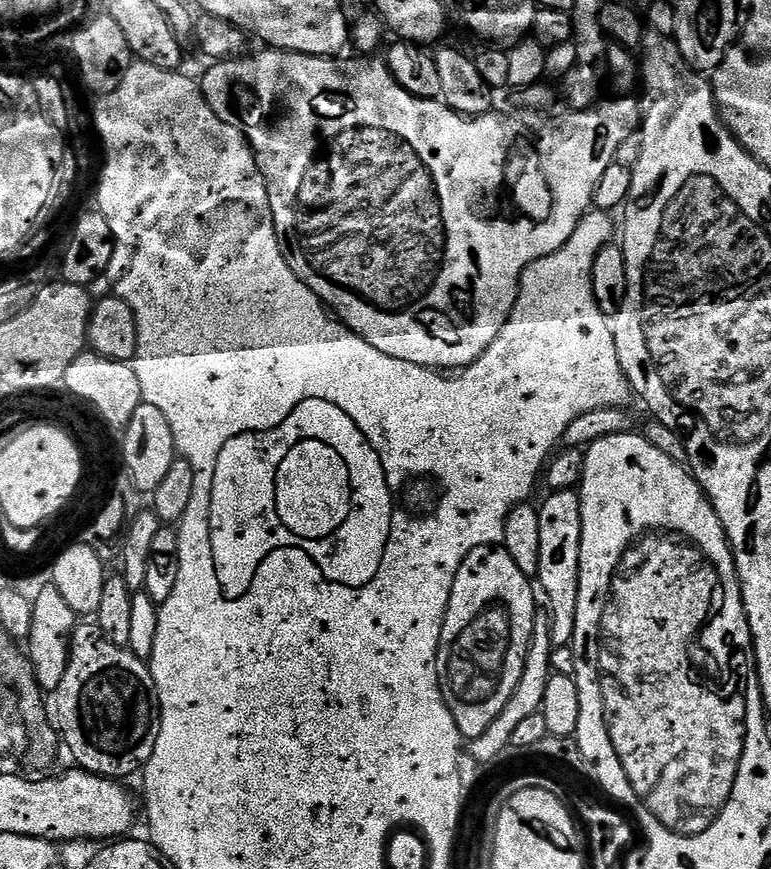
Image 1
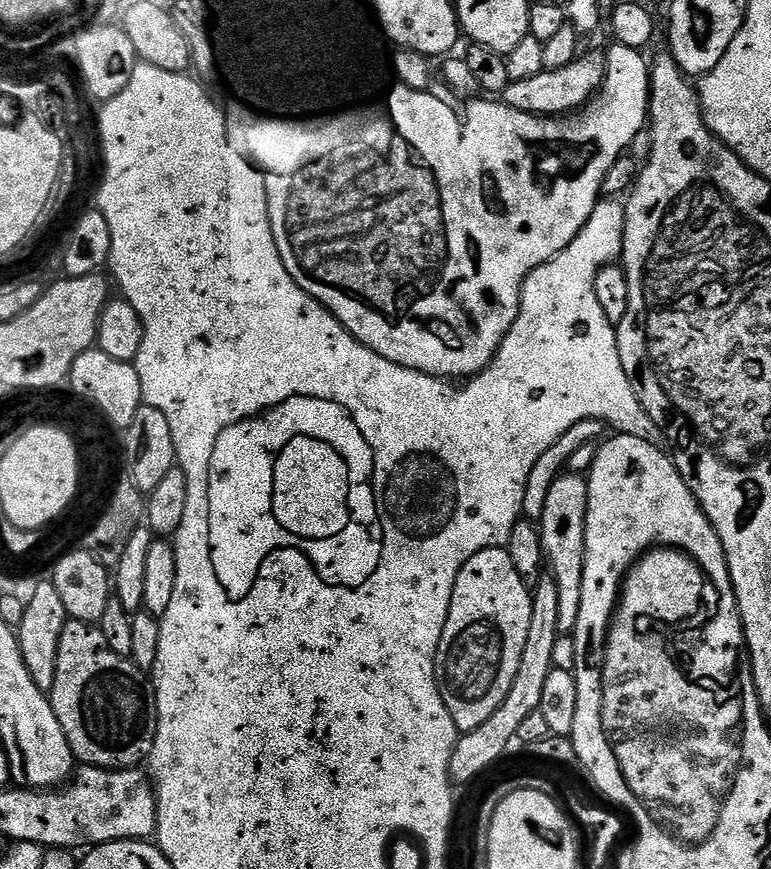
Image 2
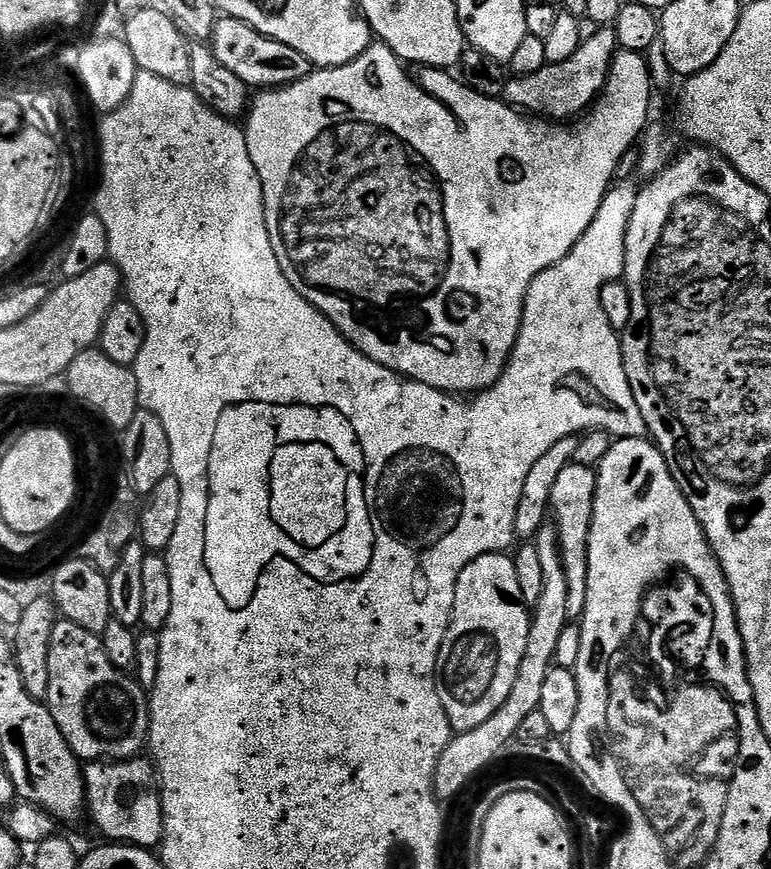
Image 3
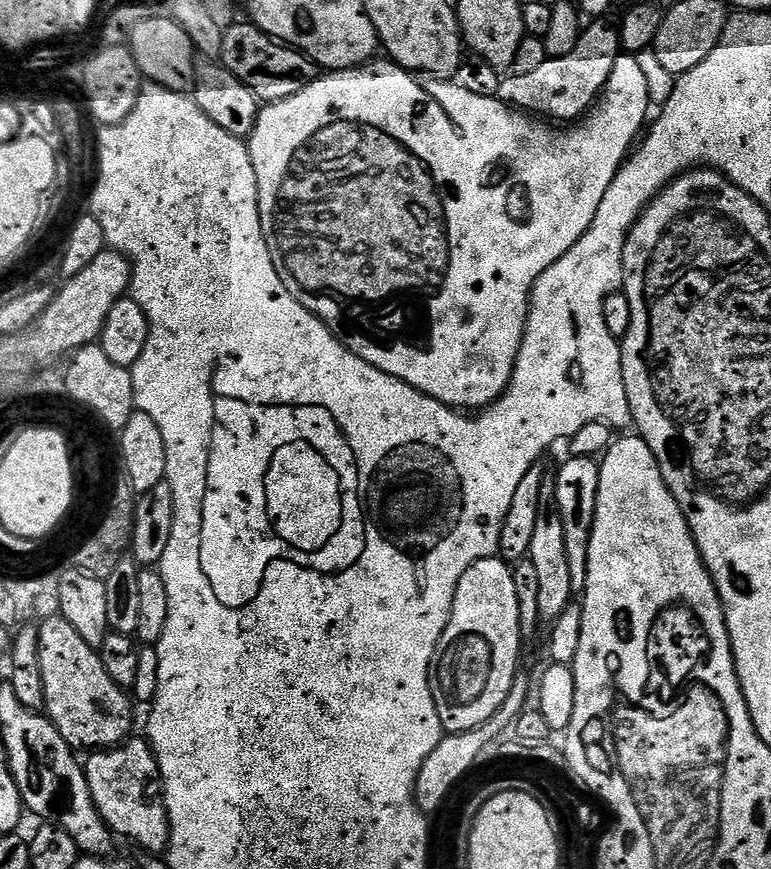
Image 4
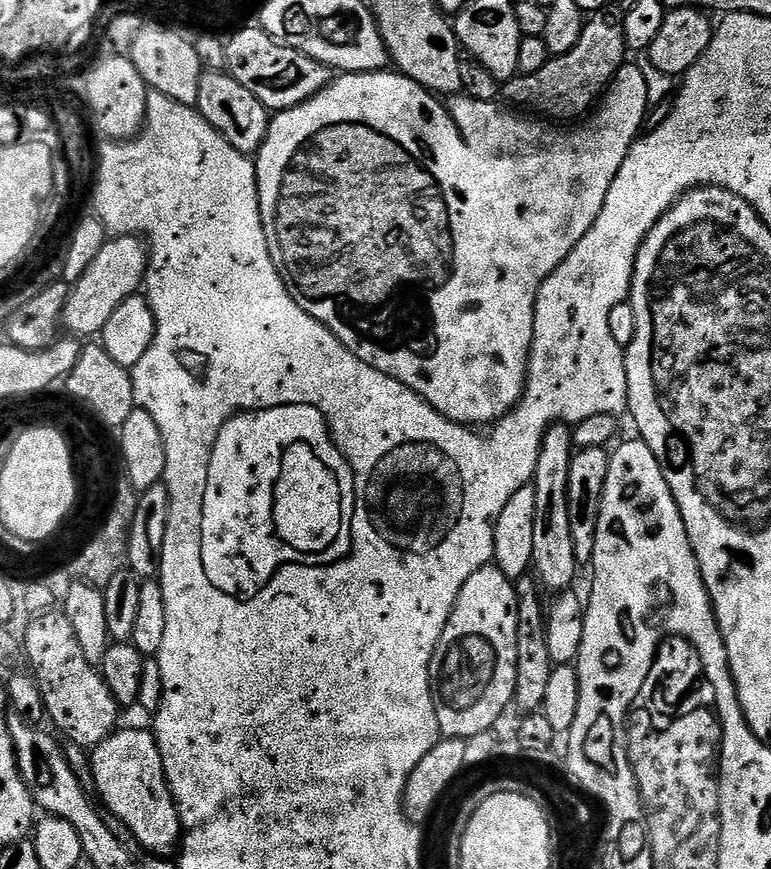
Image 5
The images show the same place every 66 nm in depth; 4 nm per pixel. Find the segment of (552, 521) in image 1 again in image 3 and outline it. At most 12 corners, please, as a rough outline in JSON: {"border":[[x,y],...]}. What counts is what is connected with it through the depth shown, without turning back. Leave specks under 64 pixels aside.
{"border":[[565,466],[550,490],[566,610],[586,606],[596,468]]}

